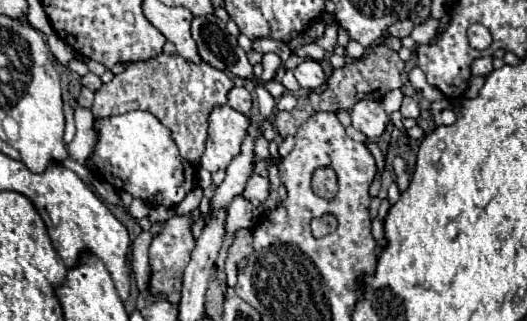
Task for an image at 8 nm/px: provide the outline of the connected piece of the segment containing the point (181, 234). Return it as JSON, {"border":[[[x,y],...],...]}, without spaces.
{"border":[[[173,215],[171,219],[163,223],[161,233],[153,237],[151,247],[149,247],[149,269],[151,269],[149,289],[153,295],[163,295],[171,305],[179,305],[181,275],[183,275],[185,265],[189,263],[193,245],[195,245],[195,239],[191,235],[191,219],[187,215]]]}

